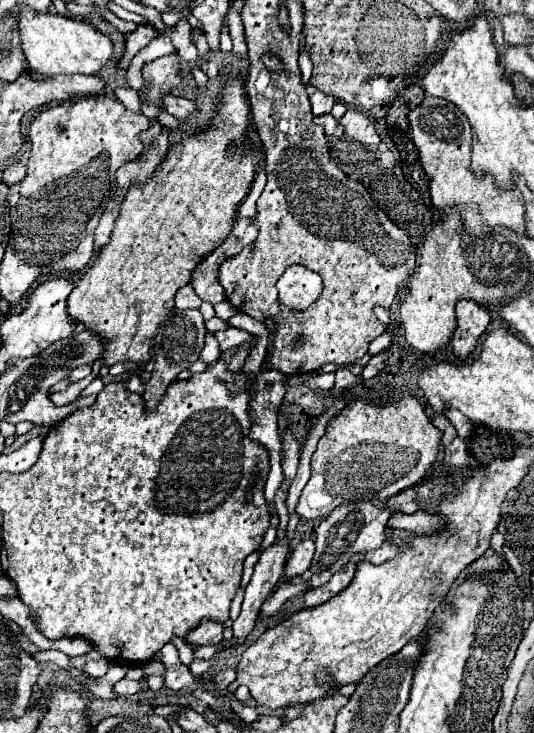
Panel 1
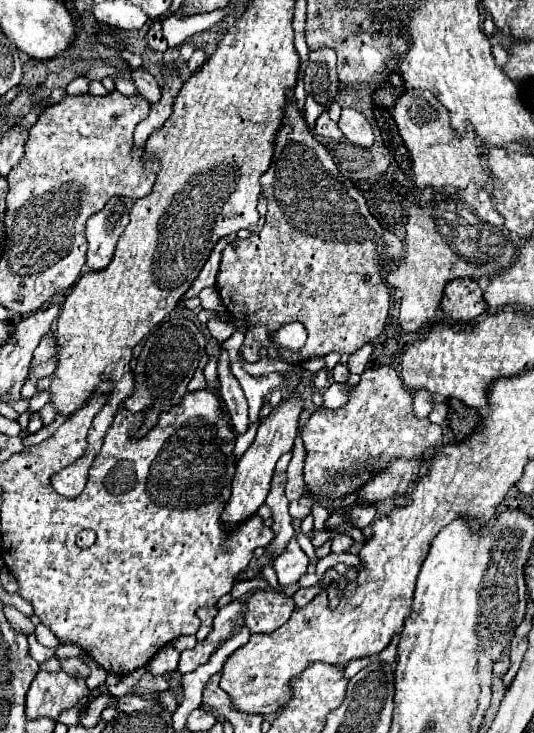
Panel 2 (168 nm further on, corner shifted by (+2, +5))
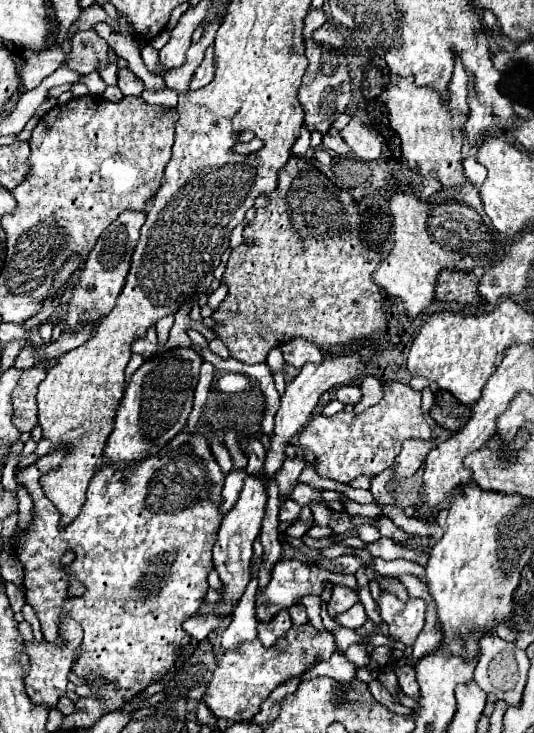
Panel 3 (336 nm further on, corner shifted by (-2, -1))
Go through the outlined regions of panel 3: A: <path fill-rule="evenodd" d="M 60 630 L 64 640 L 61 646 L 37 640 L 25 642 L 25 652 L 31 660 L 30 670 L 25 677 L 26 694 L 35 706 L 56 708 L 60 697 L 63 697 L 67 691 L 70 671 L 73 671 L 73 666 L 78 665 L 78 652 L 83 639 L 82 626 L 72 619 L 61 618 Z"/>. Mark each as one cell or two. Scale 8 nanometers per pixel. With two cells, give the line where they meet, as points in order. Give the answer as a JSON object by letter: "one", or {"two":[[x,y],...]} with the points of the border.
{"A":"one"}

